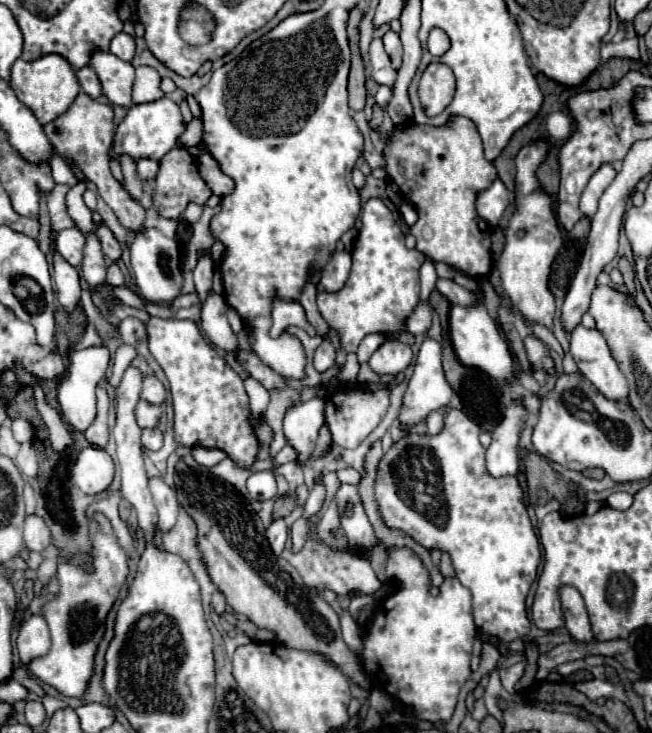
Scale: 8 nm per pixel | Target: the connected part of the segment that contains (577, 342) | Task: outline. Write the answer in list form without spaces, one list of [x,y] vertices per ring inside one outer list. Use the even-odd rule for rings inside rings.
[[[578,325],[572,331],[570,353],[578,365],[578,371],[608,399],[620,401],[628,397],[626,377],[618,369],[610,355],[610,349],[598,329],[586,329]]]

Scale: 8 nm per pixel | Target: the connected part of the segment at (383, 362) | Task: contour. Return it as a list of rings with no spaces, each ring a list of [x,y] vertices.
[[[386,339],[370,357],[370,367],[378,375],[396,375],[404,371],[412,361],[412,351],[406,343]]]

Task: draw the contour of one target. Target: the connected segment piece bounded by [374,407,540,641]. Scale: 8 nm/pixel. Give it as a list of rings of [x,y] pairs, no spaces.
[[[448,407],[444,411],[444,423],[442,423],[442,431],[438,435],[420,435],[420,433],[406,433],[400,441],[392,443],[392,447],[382,455],[380,463],[378,463],[378,473],[376,473],[376,481],[374,481],[374,497],[376,497],[376,503],[378,503],[378,509],[380,509],[380,515],[382,515],[382,521],[388,529],[400,529],[404,531],[406,535],[410,535],[416,543],[420,543],[422,547],[426,547],[428,551],[442,551],[442,553],[448,553],[450,559],[452,559],[452,567],[456,571],[456,577],[458,581],[472,593],[472,609],[474,609],[474,621],[480,629],[484,629],[486,633],[490,635],[496,635],[500,637],[502,641],[512,641],[516,637],[524,637],[528,631],[530,631],[530,621],[526,617],[526,595],[530,591],[530,585],[534,583],[536,579],[536,571],[538,571],[538,565],[540,565],[540,543],[538,543],[538,537],[534,533],[534,527],[530,523],[530,517],[526,513],[526,507],[522,505],[522,487],[518,483],[518,477],[516,475],[506,475],[506,477],[492,477],[486,469],[486,449],[482,447],[480,439],[480,427],[468,419],[468,415],[462,411],[462,409],[456,409],[456,407]]]

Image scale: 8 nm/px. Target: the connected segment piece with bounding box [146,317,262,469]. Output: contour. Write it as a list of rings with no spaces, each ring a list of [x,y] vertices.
[[[150,317],[146,321],[146,333],[150,353],[170,381],[176,443],[186,449],[220,449],[238,467],[250,469],[262,447],[256,437],[256,425],[262,419],[252,415],[240,375],[214,351],[210,343],[206,343],[194,321]]]

